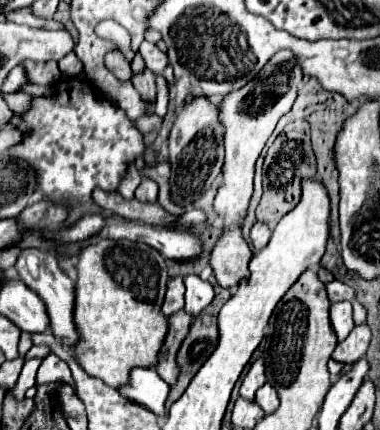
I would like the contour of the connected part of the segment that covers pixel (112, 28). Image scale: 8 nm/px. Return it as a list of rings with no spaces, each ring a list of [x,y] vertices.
[[[113,19],[101,21],[101,23],[95,27],[95,33],[97,33],[101,39],[109,39],[109,41],[117,43],[119,49],[121,49],[121,53],[129,59],[129,63],[133,61],[135,53],[129,49],[129,33],[127,33],[117,21],[113,21]]]

